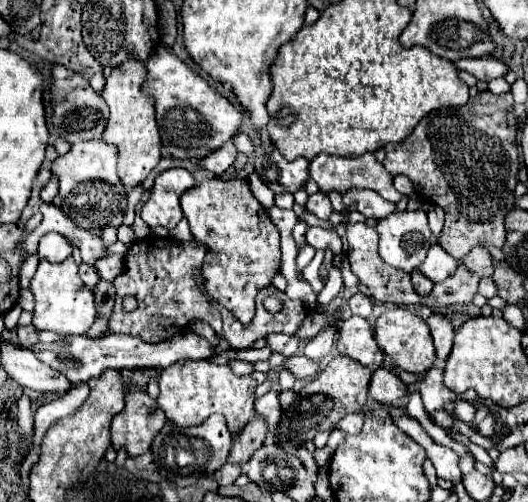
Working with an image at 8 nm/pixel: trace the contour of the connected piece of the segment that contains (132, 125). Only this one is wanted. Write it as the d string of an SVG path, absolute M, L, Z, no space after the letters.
M130 57L126 63L112 69L102 91L102 97L110 107L110 117L102 133L102 139L118 147L118 177L124 187L142 185L142 181L160 161L162 141L154 119L154 101L140 91L144 77L144 63Z

